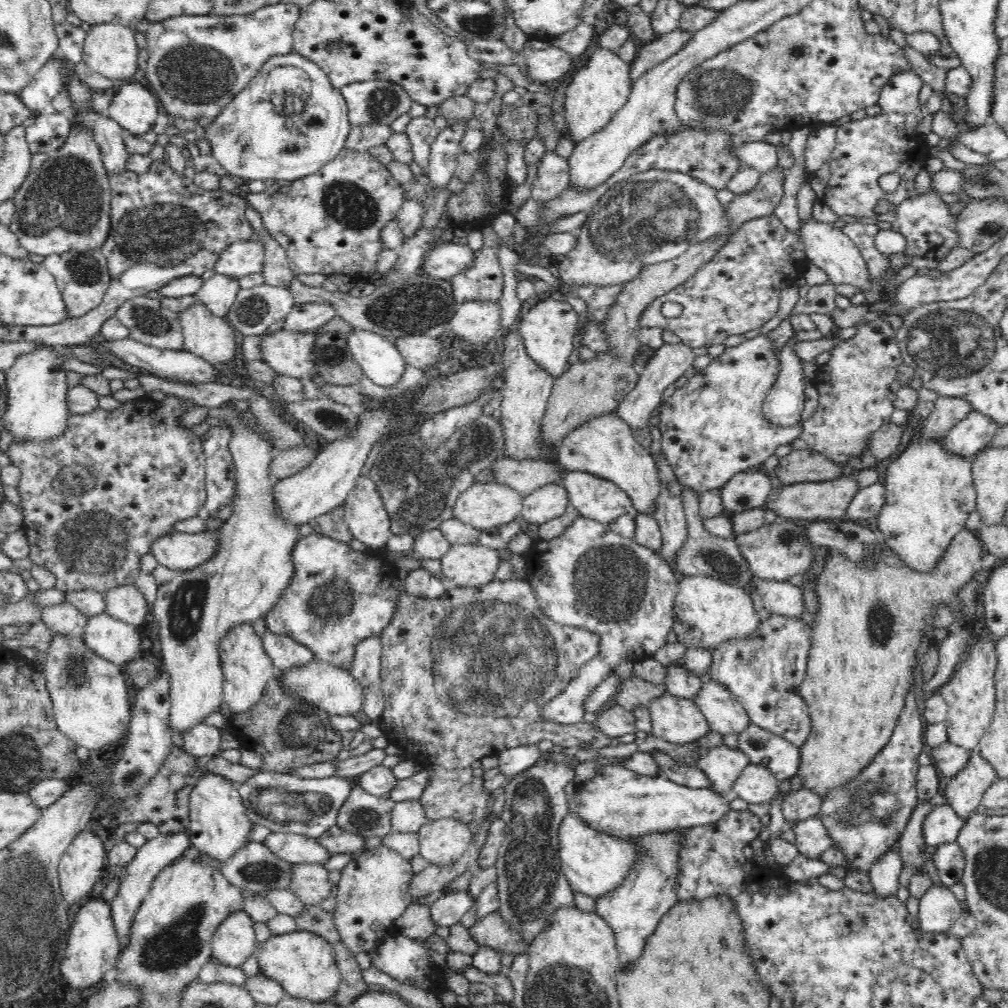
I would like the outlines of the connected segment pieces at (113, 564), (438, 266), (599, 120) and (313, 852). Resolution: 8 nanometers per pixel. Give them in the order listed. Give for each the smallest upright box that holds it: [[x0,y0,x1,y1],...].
[[5,396,207,593],[420,241,475,280],[561,46,632,143],[266,832,331,866]]

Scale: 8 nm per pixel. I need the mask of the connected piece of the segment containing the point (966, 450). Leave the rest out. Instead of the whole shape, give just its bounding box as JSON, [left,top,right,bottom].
[943,410,998,457]

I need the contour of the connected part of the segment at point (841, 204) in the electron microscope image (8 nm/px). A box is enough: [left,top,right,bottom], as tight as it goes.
[809,69,930,223]

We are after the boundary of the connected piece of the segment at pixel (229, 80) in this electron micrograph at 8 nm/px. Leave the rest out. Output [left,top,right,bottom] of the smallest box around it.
[144,2,300,120]

